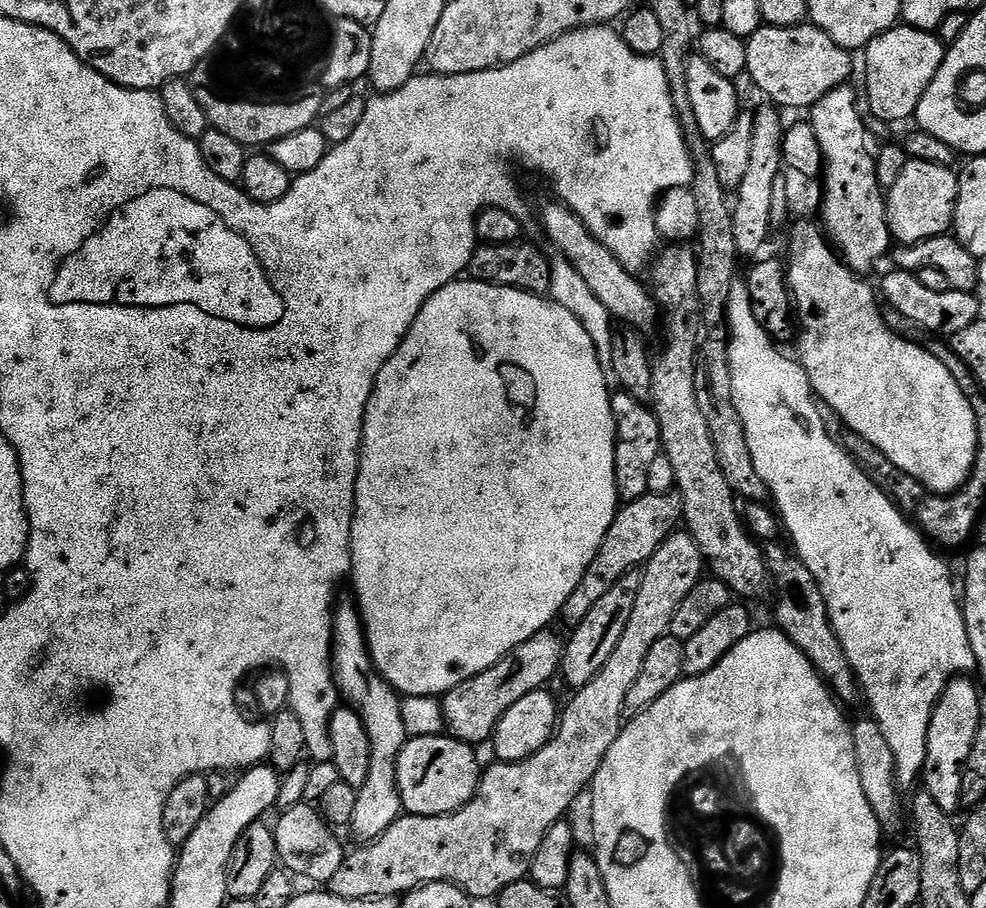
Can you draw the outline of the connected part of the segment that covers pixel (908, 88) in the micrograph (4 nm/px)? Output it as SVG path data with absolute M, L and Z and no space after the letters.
M898 24L874 38L864 49L866 68L866 104L873 111L871 117L887 124L910 120L916 112L922 94L929 88L934 75L947 52L942 40L935 34Z

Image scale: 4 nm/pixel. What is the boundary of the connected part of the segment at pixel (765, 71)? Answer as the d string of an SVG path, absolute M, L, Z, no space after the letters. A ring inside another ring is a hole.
M811 22L793 28L761 26L753 36L747 37L747 42L747 79L752 79L757 90L762 95L769 96L773 100L769 101L781 109L811 110L818 102L818 98L822 98L822 94L853 79L851 77L853 53L838 46L838 42L830 38L830 34L826 34Z

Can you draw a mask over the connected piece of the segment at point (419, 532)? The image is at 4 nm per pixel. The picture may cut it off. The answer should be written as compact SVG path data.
M461 278L451 280L442 290L430 294L426 306L418 310L418 318L414 318L414 326L400 339L398 350L382 366L378 378L374 382L374 390L370 394L370 402L366 406L364 415L364 433L360 443L360 469L358 470L358 482L356 483L356 509L352 519L352 571L350 584L356 587L355 599L358 601L360 614L364 622L364 635L368 638L368 652L376 664L377 670L384 675L384 680L390 682L390 686L405 697L417 698L428 696L440 698L454 686L466 682L466 678L474 678L486 670L490 670L504 656L510 655L522 642L529 640L531 636L537 636L545 631L552 619L559 617L564 611L566 598L574 594L578 582L582 582L582 574L594 562L594 554L602 546L606 538L606 530L614 522L618 511L618 497L616 495L616 475L614 474L614 450L616 449L616 419L612 413L613 393L608 392L610 382L602 374L602 366L598 362L598 354L594 350L594 342L590 342L590 334L582 330L582 322L566 310L557 300L535 296L529 292L523 292L517 288L506 286L494 286L481 280Z

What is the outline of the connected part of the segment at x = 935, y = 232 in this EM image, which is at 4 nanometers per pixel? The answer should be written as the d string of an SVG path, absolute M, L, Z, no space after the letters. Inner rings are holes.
M909 160L906 170L894 182L892 188L887 189L886 201L888 210L889 234L897 245L907 246L926 242L935 236L943 236L953 227L956 218L956 203L958 202L958 186L960 177L952 168L934 166L934 162L918 162Z

